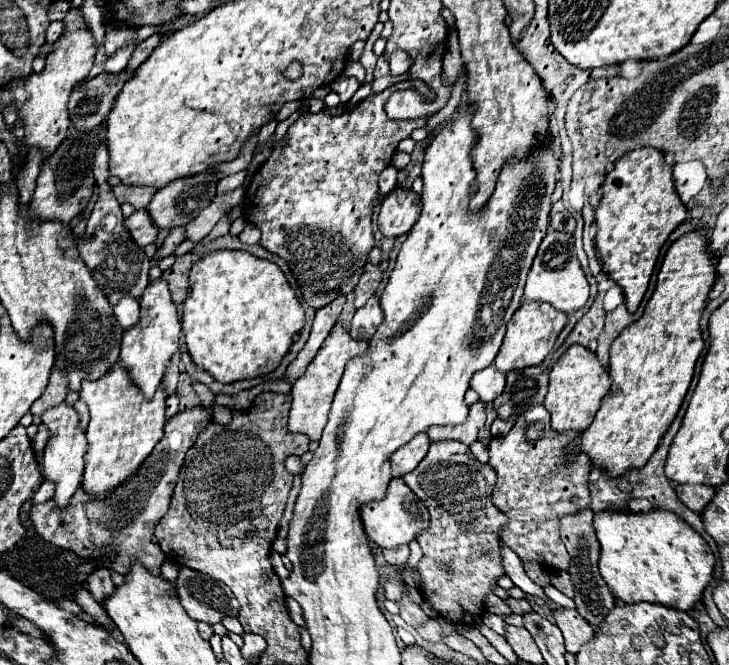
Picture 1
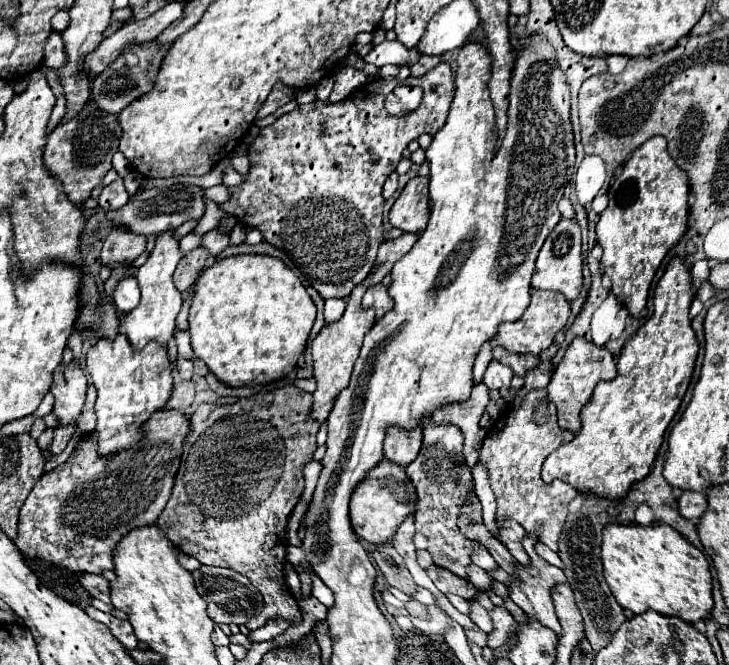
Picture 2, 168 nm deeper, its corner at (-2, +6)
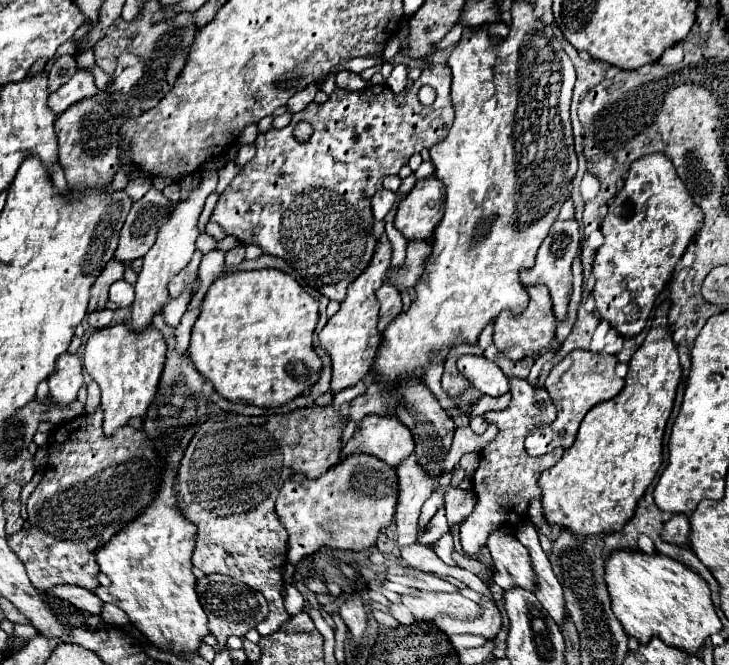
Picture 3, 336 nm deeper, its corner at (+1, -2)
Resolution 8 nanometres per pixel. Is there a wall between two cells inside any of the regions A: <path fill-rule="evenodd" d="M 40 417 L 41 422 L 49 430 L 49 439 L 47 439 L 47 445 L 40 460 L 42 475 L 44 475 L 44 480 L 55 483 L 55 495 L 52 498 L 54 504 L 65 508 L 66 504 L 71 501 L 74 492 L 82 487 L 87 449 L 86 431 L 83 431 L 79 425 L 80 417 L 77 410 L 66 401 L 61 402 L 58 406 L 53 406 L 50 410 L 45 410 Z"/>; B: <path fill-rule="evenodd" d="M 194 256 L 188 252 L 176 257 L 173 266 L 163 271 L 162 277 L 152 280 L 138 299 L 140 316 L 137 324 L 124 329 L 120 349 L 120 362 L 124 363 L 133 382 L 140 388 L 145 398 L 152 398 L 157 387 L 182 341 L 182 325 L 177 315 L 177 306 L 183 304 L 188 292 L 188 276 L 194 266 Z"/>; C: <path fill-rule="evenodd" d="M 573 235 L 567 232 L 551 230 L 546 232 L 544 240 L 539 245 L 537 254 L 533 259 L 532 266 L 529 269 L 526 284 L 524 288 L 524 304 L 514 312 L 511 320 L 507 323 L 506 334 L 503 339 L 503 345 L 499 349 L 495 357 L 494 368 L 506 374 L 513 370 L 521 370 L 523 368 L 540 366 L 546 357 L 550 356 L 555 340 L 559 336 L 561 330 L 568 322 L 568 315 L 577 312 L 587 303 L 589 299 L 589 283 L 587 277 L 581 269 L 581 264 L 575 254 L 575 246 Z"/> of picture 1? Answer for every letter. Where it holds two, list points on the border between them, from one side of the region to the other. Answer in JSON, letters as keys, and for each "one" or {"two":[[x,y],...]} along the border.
{"A":"one","B":{"two":[[162,277],[169,292],[176,306]]},"C":{"two":[[524,301],[546,301],[568,314]]}}

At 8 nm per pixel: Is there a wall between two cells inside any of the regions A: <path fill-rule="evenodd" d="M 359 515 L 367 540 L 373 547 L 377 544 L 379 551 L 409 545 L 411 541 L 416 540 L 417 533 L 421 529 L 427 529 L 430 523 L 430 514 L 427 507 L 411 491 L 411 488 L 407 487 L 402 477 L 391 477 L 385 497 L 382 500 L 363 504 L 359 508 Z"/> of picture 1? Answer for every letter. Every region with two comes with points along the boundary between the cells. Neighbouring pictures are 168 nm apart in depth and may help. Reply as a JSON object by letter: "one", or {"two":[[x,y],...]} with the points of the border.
{"A":"one"}

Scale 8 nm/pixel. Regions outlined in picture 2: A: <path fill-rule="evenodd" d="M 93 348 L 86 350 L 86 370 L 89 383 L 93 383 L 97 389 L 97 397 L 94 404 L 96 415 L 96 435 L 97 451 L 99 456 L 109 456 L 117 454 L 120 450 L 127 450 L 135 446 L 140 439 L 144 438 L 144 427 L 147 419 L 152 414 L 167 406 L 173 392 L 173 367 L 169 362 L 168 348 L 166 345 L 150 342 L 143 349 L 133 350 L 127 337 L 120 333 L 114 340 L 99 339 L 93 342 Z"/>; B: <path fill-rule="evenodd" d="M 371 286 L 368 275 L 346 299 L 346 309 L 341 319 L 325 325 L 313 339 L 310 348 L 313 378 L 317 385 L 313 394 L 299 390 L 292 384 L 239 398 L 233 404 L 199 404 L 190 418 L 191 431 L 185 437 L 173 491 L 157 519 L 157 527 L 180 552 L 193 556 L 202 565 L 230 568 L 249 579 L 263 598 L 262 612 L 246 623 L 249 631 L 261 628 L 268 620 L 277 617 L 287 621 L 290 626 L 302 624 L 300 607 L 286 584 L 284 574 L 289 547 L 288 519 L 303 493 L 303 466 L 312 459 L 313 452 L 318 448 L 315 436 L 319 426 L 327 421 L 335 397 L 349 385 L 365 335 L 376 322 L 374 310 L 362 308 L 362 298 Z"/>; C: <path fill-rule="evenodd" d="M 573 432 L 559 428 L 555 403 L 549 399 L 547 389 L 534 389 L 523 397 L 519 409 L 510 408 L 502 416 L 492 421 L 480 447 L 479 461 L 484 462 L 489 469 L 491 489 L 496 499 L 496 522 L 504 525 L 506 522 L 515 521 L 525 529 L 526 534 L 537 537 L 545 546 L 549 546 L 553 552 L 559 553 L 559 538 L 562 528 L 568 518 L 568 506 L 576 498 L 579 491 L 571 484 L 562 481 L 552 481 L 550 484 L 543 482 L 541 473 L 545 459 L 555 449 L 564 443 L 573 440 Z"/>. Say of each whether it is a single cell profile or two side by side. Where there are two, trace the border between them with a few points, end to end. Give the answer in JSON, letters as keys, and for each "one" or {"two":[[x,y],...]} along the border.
{"A":"one","B":{"two":[[312,394],[309,414],[319,425]]},"C":"one"}

